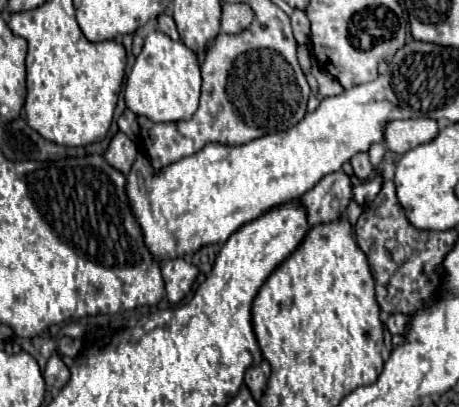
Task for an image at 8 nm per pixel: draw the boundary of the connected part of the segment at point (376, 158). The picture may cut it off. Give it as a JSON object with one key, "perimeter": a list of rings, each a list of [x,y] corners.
{"perimeter":[[[374,143],[368,151],[371,164],[378,165],[382,161],[386,150],[384,143]]]}

